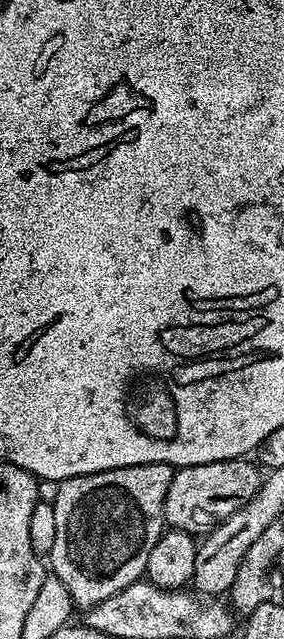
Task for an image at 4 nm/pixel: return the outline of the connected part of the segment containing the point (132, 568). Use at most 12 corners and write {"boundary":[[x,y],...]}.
{"boundary":[[175,467],[72,476],[53,577],[89,608],[145,575]]}

